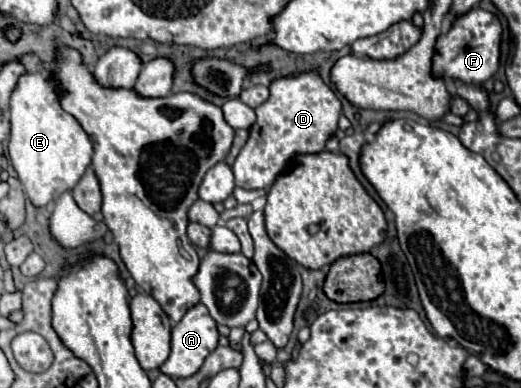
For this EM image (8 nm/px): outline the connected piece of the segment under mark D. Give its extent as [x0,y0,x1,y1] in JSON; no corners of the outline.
[233,71,341,189]

